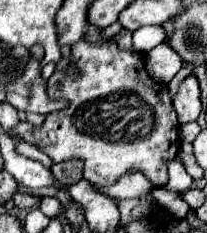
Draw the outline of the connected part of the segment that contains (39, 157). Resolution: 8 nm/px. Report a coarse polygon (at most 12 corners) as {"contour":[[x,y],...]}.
{"contour":[[19,143],[17,153],[43,163],[46,168],[53,165],[43,151],[31,143]]}

